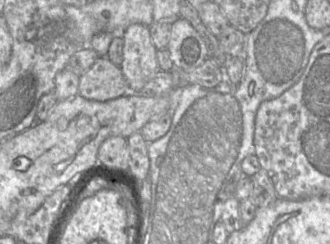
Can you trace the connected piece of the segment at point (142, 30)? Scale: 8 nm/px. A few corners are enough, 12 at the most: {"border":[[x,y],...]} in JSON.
{"border":[[149,26],[123,31],[120,68],[128,90],[142,93],[159,70]]}

